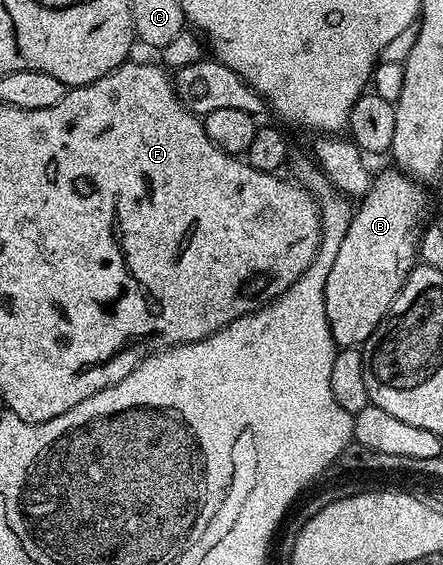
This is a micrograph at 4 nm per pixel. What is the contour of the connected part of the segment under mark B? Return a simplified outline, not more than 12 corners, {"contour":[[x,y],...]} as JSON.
{"contour":[[380,172],[326,280],[340,348],[367,345],[421,246],[424,192]]}

